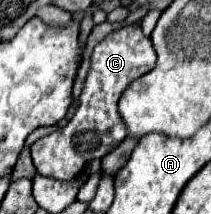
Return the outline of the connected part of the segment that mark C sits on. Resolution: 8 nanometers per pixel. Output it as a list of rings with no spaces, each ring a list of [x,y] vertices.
[[[130,24],[108,34],[92,52],[90,72],[84,82],[82,100],[74,118],[60,130],[36,140],[30,146],[30,154],[36,170],[42,176],[50,176],[62,182],[74,180],[90,158],[90,148],[102,148],[102,158],[112,152],[124,138],[124,120],[118,114],[118,98],[122,90],[136,78],[150,72],[156,64],[156,50],[148,36],[142,34],[140,24]]]

